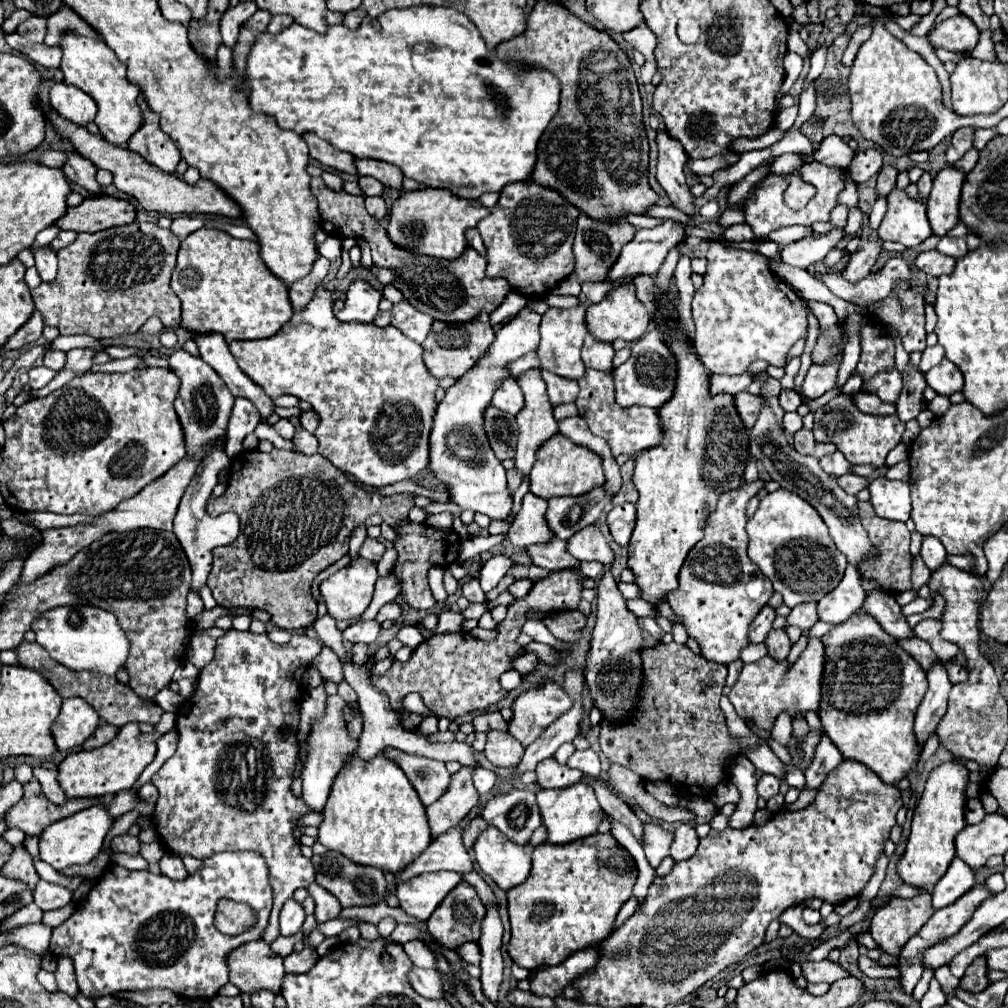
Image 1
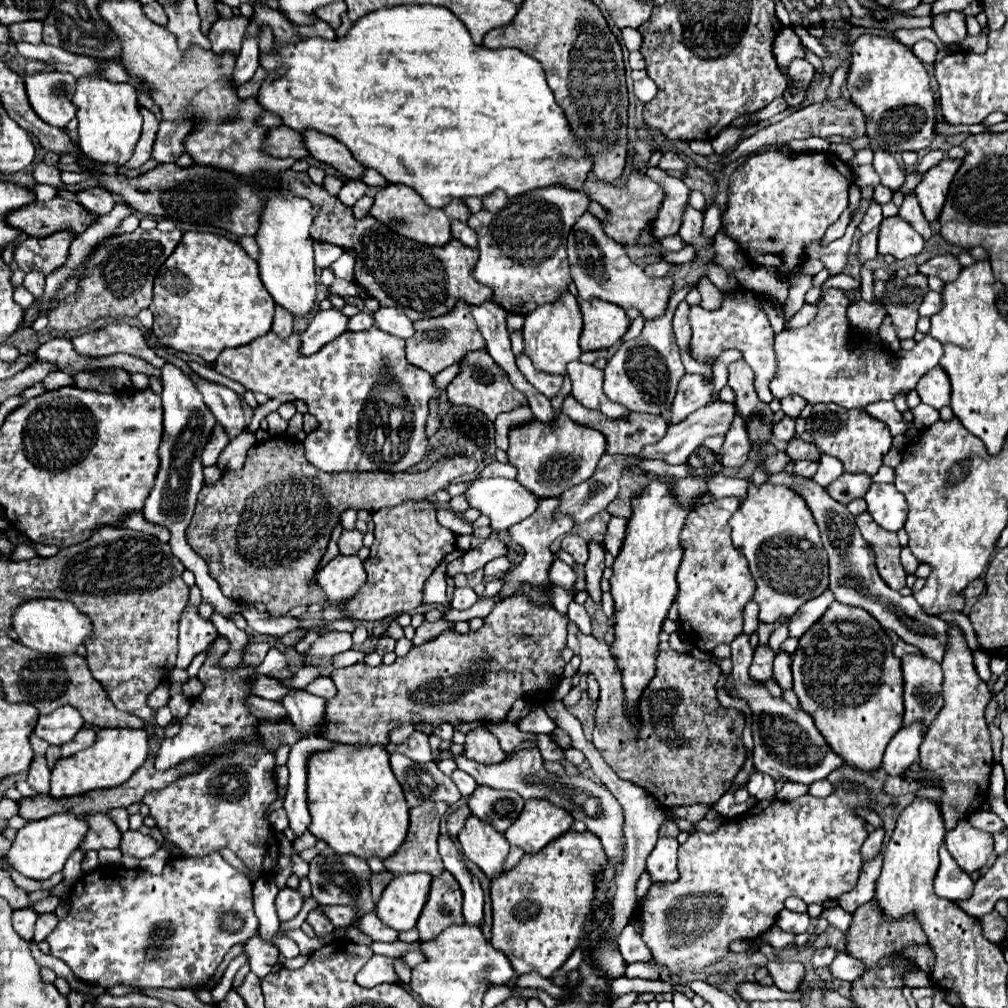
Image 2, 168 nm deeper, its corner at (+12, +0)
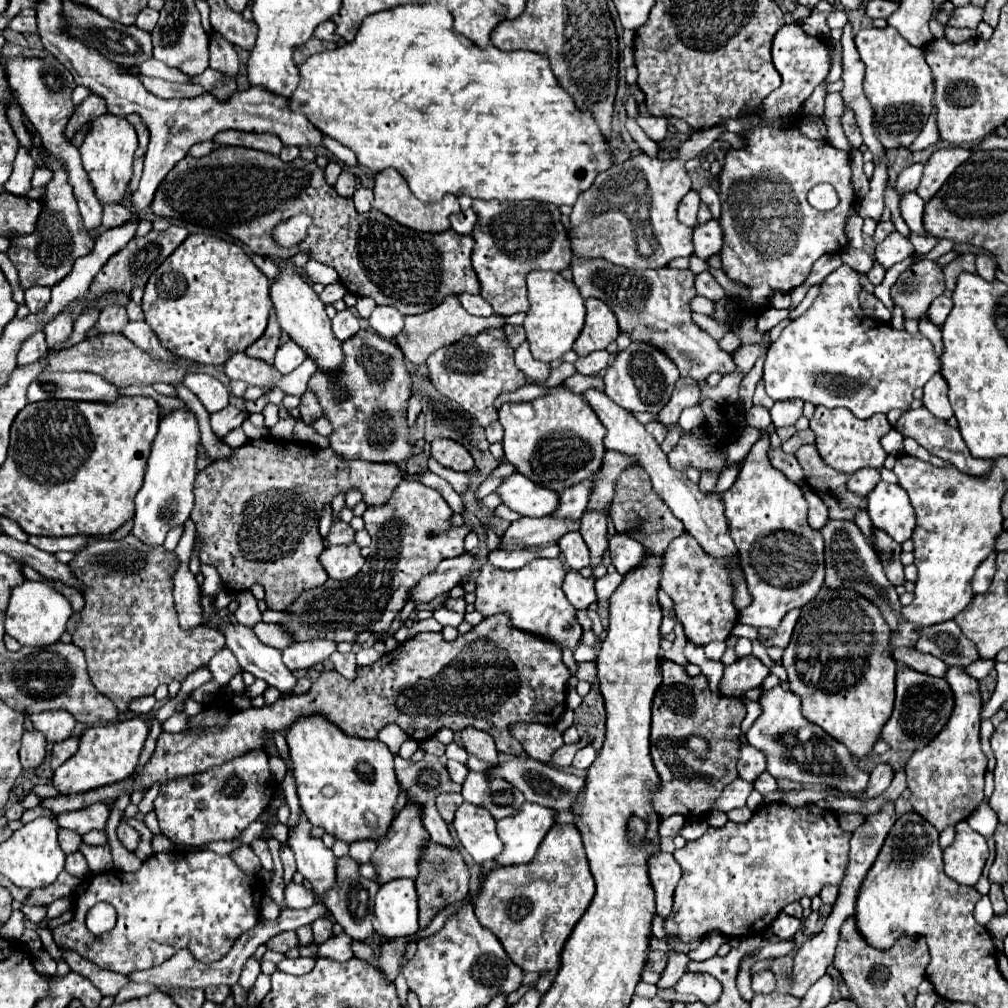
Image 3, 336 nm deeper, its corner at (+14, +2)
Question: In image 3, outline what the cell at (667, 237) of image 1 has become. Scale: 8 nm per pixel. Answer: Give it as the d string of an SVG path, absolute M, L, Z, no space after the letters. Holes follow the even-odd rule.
M690 190L690 192L682 198L682 202L678 204L678 220L680 220L684 226L694 226L694 224L696 224L698 206L700 206L700 196L698 196L698 192Z

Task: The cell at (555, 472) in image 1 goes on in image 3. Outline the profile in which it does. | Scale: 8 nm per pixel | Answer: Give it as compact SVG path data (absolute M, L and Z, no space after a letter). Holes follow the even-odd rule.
M556 386L552 394L532 402L502 404L498 414L504 428L504 458L516 468L516 472L524 474L534 484L562 492L592 478L600 470L606 452L606 428L594 410L582 402L582 396Z

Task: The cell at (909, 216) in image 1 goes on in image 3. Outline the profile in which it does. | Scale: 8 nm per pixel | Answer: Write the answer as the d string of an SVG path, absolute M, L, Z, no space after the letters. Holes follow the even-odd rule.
M894 230L892 234L888 234L878 246L876 246L876 260L888 270L890 266L894 266L896 262L906 260L908 256L914 254L914 246L912 242L902 236L898 230Z

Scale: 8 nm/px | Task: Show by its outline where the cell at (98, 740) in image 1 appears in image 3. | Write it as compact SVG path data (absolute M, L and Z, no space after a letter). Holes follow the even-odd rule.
M70 736L64 742L54 744L54 750L52 750L52 770L56 770L62 762L66 762L70 756L74 756L74 752L78 750L78 744L80 744L80 738L76 738L76 736Z

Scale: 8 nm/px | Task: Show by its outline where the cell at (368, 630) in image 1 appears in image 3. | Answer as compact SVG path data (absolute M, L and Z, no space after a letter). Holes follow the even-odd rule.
M314 638L314 640L306 640L306 642L296 642L292 646L288 646L282 652L282 660L290 670L298 670L298 668L310 668L318 662L328 660L328 656L336 650L336 642L332 640L324 640L324 638Z

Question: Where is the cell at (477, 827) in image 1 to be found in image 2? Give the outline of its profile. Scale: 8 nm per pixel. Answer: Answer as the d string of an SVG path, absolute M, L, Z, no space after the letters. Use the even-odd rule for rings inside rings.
M460 804L458 810L450 812L450 816L448 816L448 820L446 820L446 826L448 826L448 834L450 834L452 838L456 838L456 834L460 832L460 828L464 826L464 820L466 820L468 816L470 816L470 808L468 808L466 804Z

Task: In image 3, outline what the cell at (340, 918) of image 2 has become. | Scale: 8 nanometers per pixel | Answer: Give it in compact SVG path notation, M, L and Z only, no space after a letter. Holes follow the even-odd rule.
M316 902L314 906L310 908L304 908L304 910L292 910L292 908L284 908L282 914L272 920L272 922L258 922L252 930L248 930L246 934L242 934L234 946L230 948L230 952L220 958L218 962L212 962L210 966L202 966L202 962L194 962L194 958L190 958L190 954L186 954L186 950L180 950L178 954L174 954L174 958L166 960L162 966L156 966L156 968L150 968L150 970L140 970L138 974L128 974L134 982L148 982L148 984L154 984L154 986L174 986L174 988L208 988L208 986L234 986L240 978L240 970L242 966L246 964L246 960L256 952L258 946L266 944L268 938L272 938L274 934L280 934L284 930L298 930L298 926L304 926L304 924L312 924L314 920L318 918L326 918L330 922L334 922L334 916L330 910L326 910L326 906L322 902Z

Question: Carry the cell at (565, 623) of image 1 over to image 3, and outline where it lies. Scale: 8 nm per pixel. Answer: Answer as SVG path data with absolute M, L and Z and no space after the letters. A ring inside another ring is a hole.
M662 660L662 684L656 690L652 704L652 760L654 768L660 776L658 790L652 792L652 806L660 814L660 818L668 818L672 814L682 814L686 818L704 818L712 808L710 802L718 798L718 794L738 778L736 762L740 758L740 724L746 716L746 706L742 700L726 700L716 696L708 688L706 676L688 676L686 668L672 662Z

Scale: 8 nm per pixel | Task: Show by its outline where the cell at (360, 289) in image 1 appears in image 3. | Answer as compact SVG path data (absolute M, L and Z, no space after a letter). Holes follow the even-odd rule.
M294 340L284 342L274 358L274 366L282 372L282 374L290 374L294 368L298 368L302 362L306 360L306 350L302 350L302 346L298 346Z

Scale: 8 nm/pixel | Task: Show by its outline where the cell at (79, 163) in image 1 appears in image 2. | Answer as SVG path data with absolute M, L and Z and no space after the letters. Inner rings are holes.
M96 188L84 190L84 192L78 192L76 196L78 196L80 204L86 210L90 210L92 214L98 214L98 216L108 214L114 208L114 198L112 198L112 194L106 188L104 190L96 190Z

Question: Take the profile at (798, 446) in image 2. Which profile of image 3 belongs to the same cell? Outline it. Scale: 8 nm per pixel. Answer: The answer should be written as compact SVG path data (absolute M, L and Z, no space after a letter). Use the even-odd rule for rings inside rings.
M804 444L798 448L796 458L806 474L806 484L828 504L830 518L852 520L858 508L866 508L866 498L858 498L846 490L848 474L828 466L816 446Z

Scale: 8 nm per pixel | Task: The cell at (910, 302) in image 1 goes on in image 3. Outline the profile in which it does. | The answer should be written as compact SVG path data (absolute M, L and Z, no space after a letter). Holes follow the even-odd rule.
M916 262L898 276L890 288L890 298L902 308L906 320L920 320L930 302L944 292L942 268L936 262Z

